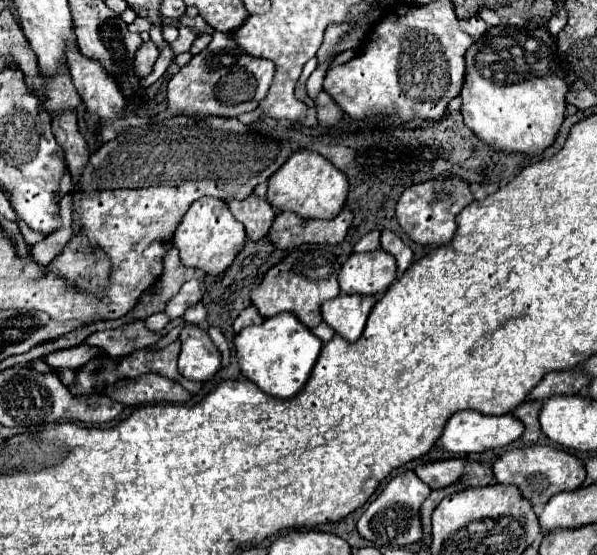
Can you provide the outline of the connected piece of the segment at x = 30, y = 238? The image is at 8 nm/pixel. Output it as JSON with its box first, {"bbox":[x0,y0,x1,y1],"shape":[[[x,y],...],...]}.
{"bbox":[17,220,47,246],"shape":[[[19,220],[17,224],[19,224],[19,228],[21,228],[21,234],[23,234],[23,238],[25,238],[25,244],[29,244],[29,246],[33,246],[33,244],[37,244],[37,242],[41,242],[41,240],[47,238],[45,234],[33,232],[33,230],[23,222],[23,220]]]}

